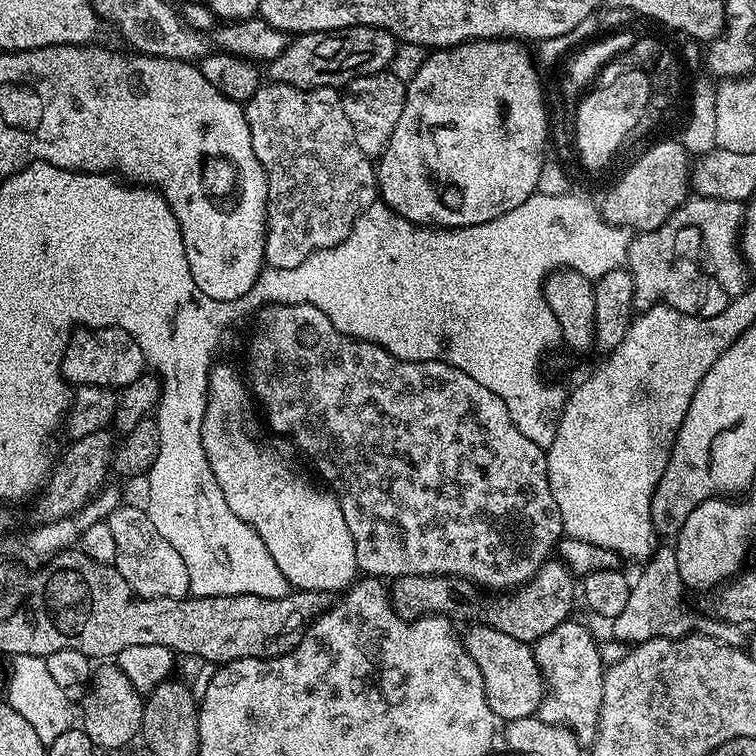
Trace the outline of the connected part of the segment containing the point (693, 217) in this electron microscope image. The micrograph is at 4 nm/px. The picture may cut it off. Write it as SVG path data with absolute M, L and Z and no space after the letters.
M696 196L684 204L658 230L631 237L626 267L634 284L637 309L669 304L679 312L717 316L734 296L748 289L750 273L740 254L740 225L745 205L729 200Z

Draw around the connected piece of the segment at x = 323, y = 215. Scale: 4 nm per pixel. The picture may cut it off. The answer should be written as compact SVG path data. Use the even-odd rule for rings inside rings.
M264 82L244 104L244 113L250 126L250 142L254 146L254 154L266 174L268 183L268 232L264 236L265 265L269 268L293 268L298 266L298 262L306 262L306 258L310 258L310 254L314 254L319 248L333 248L335 244L341 244L350 234L356 219L378 200L376 164L373 157L362 154L362 149L358 146L354 126L350 126L350 118L346 118L341 93L334 88L295 88L289 84Z

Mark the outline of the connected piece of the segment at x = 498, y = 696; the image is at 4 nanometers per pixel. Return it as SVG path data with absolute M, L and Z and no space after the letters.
M487 626L479 627L470 629L466 634L463 633L462 639L464 649L470 654L470 658L474 658L474 666L478 666L482 674L486 698L497 721L507 722L514 718L537 715L545 698L546 689L531 647L518 642L518 638L502 634L502 630L494 630Z

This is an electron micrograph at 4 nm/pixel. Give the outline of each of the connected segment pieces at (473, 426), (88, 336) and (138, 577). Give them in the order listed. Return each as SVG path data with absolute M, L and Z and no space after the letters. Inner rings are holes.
M265 304L263 308L255 313L255 316L256 329L253 330L252 337L248 340L248 372L246 368L246 379L251 387L253 397L257 405L262 409L262 416L266 421L267 427L277 436L290 438L293 445L303 455L305 452L312 459L312 464L316 467L317 472L315 472L315 475L317 477L320 475L322 479L329 480L329 482L324 482L330 485L332 495L336 497L336 501L342 506L342 514L346 514L346 526L350 526L350 538L354 538L356 566L365 577L461 576L462 579L468 580L471 584L477 585L481 589L492 588L488 590L511 590L520 587L521 584L525 584L530 578L534 578L534 574L553 555L554 549L565 535L564 527L562 526L562 514L558 514L558 502L554 502L554 494L550 490L548 458L545 449L539 448L534 442L530 442L530 438L526 438L526 434L522 434L522 430L518 430L518 426L514 426L514 422L504 405L504 400L498 398L498 394L486 390L486 386L481 386L479 382L474 382L474 378L470 378L470 374L466 374L462 370L458 370L441 360L400 360L397 356L392 356L388 353L382 346L371 344L365 340L355 340L353 336L342 334L334 326L334 322L330 322L330 318L326 318L326 314L322 314L322 310L318 310L309 304Z
M85 328L73 331L60 363L60 372L69 385L98 386L99 388L126 387L145 375L144 349L121 328Z
M121 503L107 518L108 525L118 549L115 568L126 578L128 585L138 596L146 598L178 598L185 599L189 595L190 574L186 570L186 562L182 562L182 554L158 534L145 509Z

